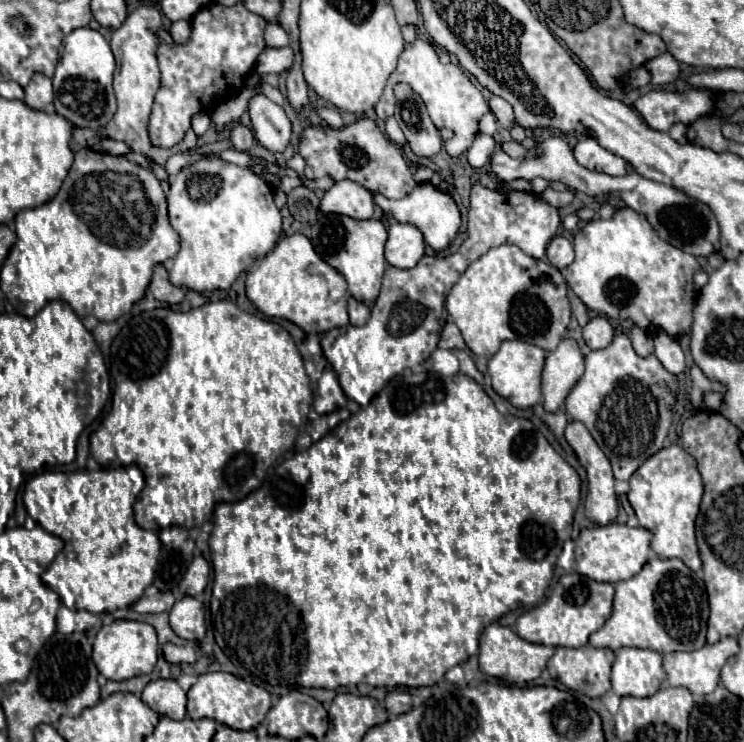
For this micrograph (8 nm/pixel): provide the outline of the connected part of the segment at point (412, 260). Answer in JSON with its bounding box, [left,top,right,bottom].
[386,222,424,268]

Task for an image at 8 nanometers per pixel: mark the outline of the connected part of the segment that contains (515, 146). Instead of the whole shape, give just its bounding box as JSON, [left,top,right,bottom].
[502,140,528,158]

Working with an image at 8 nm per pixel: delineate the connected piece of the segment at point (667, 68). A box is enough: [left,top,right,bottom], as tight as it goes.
[644,52,680,86]

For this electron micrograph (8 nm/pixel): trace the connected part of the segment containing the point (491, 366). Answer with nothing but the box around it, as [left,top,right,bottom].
[488,340,546,408]

